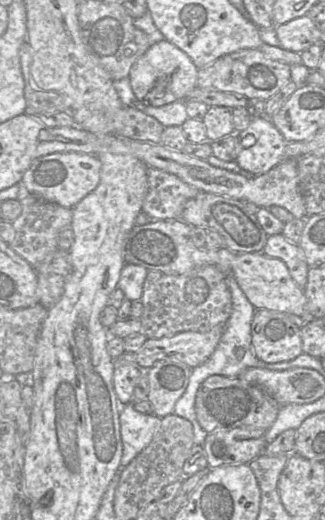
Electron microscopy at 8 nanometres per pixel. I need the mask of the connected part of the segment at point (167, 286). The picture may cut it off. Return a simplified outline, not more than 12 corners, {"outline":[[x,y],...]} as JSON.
{"outline":[[215,266],[149,270],[147,339],[225,326],[232,297]]}

